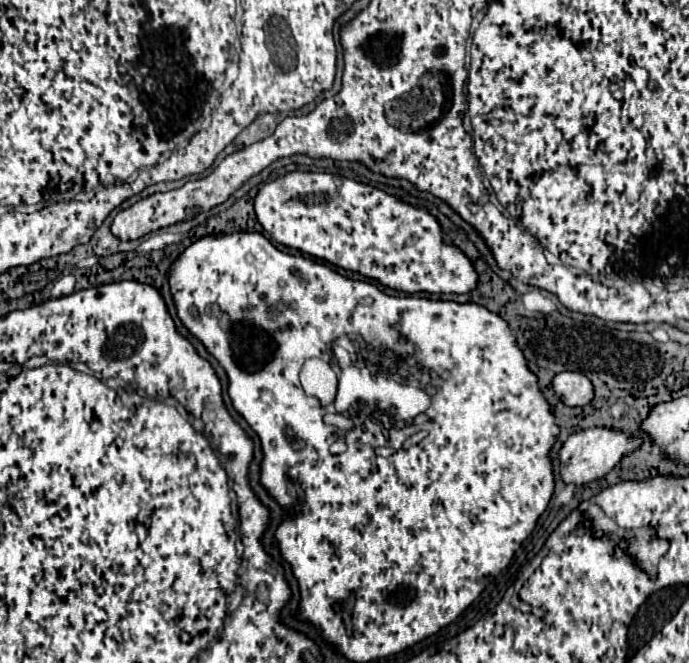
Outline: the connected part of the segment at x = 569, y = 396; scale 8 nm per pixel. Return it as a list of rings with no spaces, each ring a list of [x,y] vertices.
[[[561,372],[553,378],[551,386],[567,406],[585,406],[595,396],[591,380],[581,372]]]

